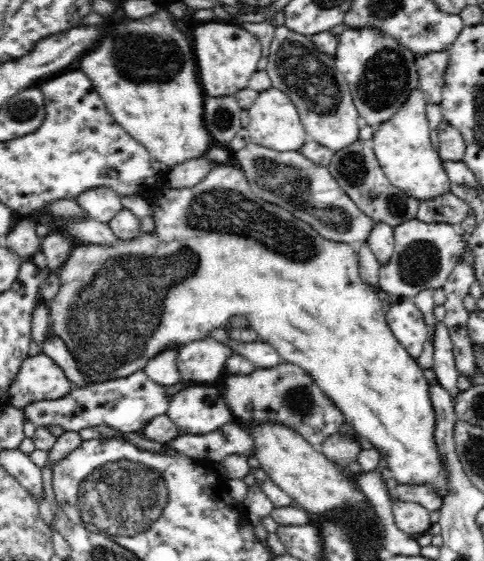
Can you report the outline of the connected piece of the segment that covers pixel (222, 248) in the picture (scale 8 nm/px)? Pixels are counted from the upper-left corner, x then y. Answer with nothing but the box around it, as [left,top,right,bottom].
[47,163,449,501]

